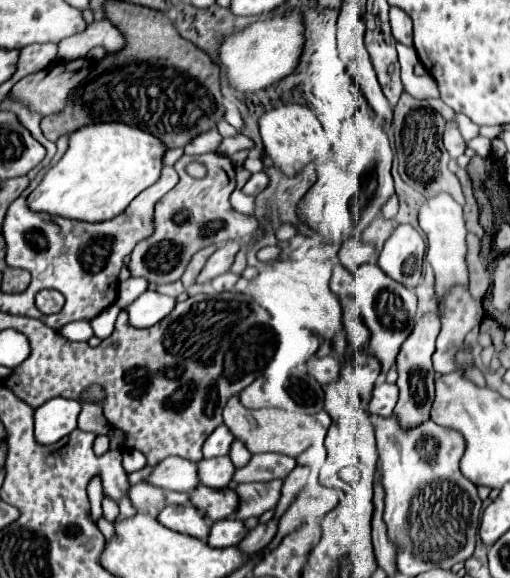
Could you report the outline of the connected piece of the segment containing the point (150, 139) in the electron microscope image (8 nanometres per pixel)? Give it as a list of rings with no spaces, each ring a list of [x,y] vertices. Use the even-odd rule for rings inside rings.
[[[124,122],[82,126],[70,134],[70,146],[62,160],[48,170],[38,188],[28,196],[28,206],[36,212],[84,222],[110,220],[124,212],[142,190],[158,182],[166,150],[168,148],[160,138],[138,126]]]

